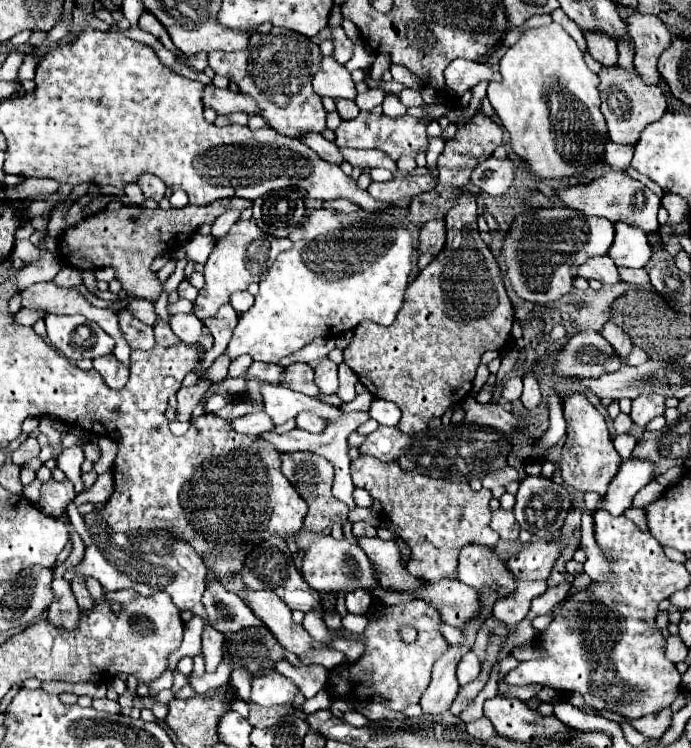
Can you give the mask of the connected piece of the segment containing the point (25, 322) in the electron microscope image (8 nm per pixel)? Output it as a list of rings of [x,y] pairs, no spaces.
[[[20,310],[20,312],[14,314],[14,322],[22,324],[22,326],[34,326],[34,322],[36,322],[38,318],[40,318],[40,316],[38,316],[38,312],[34,312],[34,310]]]

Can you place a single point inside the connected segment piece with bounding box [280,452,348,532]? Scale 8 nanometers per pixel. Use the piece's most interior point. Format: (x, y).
(311, 475)

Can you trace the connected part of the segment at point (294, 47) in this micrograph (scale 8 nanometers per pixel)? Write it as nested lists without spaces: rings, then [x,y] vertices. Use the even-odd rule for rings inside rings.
[[[282,30],[282,36],[254,34],[250,46],[242,52],[210,52],[210,66],[216,74],[226,76],[230,82],[236,82],[242,94],[252,96],[258,102],[260,114],[270,128],[278,130],[288,138],[302,138],[302,134],[326,130],[326,110],[322,98],[312,90],[312,78],[318,72],[322,54],[318,44],[310,38]]]

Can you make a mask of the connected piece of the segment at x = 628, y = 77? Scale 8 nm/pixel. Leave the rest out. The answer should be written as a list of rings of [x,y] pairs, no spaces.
[[[620,66],[600,70],[600,96],[602,114],[608,122],[608,134],[614,144],[634,146],[640,132],[662,118],[666,112],[666,98],[658,86],[646,86],[638,72],[626,72]]]

